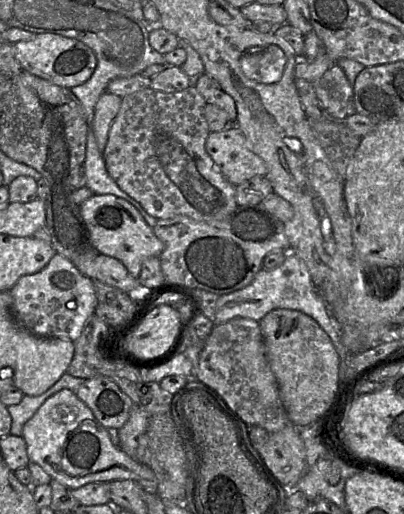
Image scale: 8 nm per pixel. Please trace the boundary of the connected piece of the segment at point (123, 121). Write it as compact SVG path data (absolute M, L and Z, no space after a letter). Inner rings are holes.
M193 84L175 93L146 88L121 99L102 152L107 172L119 188L158 220L184 215L197 221L211 222L230 216L238 207L236 186L225 179L206 151L205 143L211 132L205 116L206 102Z

